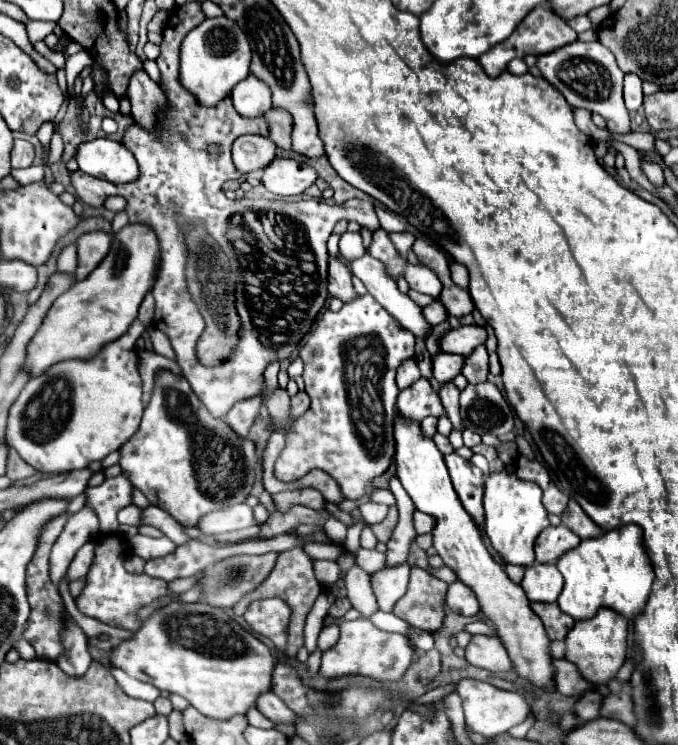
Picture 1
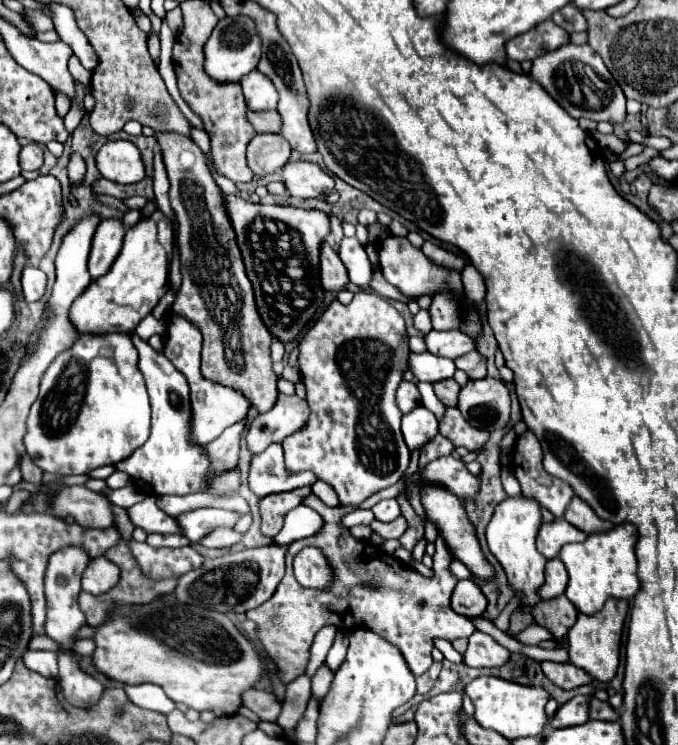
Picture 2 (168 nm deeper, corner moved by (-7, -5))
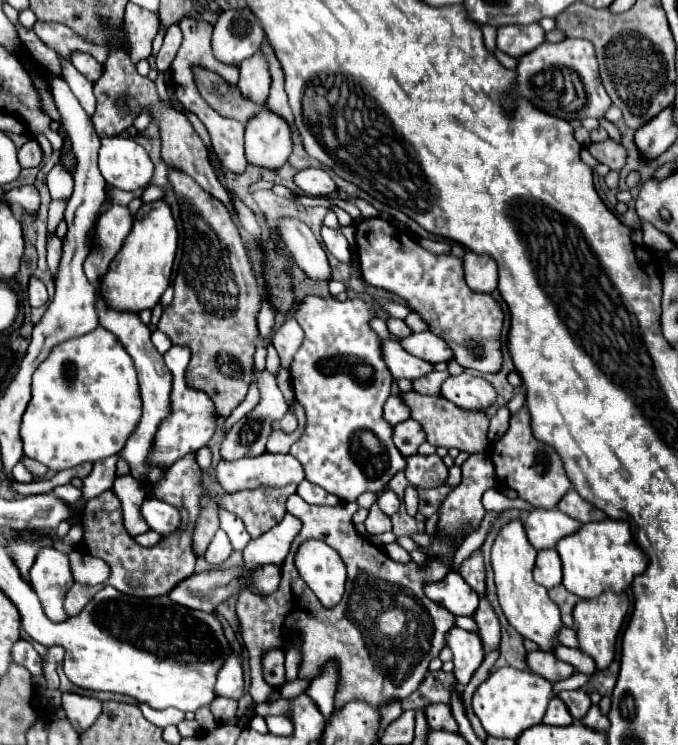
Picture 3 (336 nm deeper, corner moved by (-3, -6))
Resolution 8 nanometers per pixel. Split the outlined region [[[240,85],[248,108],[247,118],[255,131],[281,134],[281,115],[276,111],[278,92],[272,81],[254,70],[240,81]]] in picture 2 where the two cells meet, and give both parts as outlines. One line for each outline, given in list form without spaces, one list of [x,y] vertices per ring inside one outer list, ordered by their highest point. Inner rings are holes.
[[[254,70],[248,73],[244,80],[240,81],[240,85],[245,104],[247,104],[247,108],[251,112],[265,112],[277,109],[277,89],[265,75]]]
[[[248,110],[247,118],[257,133],[281,134],[282,121],[281,115],[276,110],[265,112],[251,112]]]

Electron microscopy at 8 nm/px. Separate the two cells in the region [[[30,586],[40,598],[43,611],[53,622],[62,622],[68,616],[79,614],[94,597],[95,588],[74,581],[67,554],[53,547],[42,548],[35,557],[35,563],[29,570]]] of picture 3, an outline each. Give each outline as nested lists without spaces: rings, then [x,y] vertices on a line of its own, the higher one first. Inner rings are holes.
[[[53,547],[42,548],[29,570],[29,578],[47,618],[53,622],[68,618],[63,604],[74,577],[67,554]]]
[[[74,581],[65,595],[63,608],[68,616],[79,614],[81,610],[94,597],[95,588]]]

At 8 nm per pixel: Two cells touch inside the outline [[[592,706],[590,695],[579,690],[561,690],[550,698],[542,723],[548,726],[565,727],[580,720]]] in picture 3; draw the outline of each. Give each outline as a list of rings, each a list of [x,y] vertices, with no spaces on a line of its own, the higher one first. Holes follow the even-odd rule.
[[[561,690],[557,694],[556,698],[559,698],[565,704],[565,707],[574,721],[580,720],[585,713],[589,711],[589,707],[592,706],[590,695],[579,690]]]
[[[550,698],[547,711],[542,719],[542,723],[548,726],[565,727],[574,724],[574,718],[567,711],[565,704],[559,698]]]

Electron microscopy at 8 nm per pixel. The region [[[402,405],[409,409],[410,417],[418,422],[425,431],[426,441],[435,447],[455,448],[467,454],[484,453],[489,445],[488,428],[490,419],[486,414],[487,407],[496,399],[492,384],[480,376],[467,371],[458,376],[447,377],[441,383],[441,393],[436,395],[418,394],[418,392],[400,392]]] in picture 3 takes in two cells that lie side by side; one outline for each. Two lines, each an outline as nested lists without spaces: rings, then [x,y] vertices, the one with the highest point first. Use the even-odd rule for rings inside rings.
[[[467,371],[458,376],[447,377],[441,383],[440,395],[460,409],[480,409],[486,411],[496,399],[496,391],[492,384],[480,376]]]
[[[400,392],[402,405],[409,409],[410,417],[425,431],[426,441],[435,447],[455,448],[467,454],[484,453],[489,445],[488,428],[490,419],[480,409],[460,409],[440,394],[424,395],[418,392]]]

